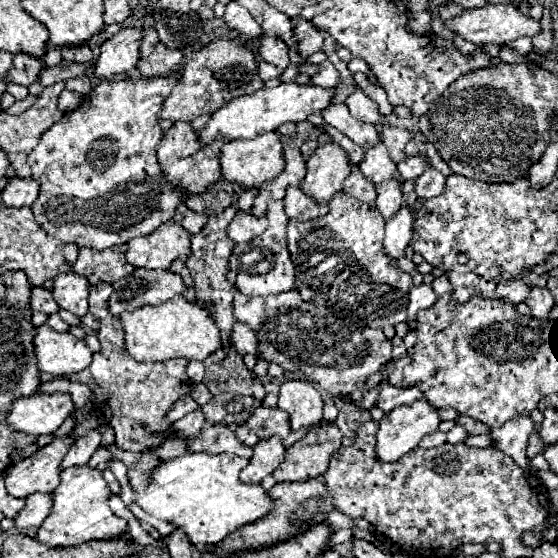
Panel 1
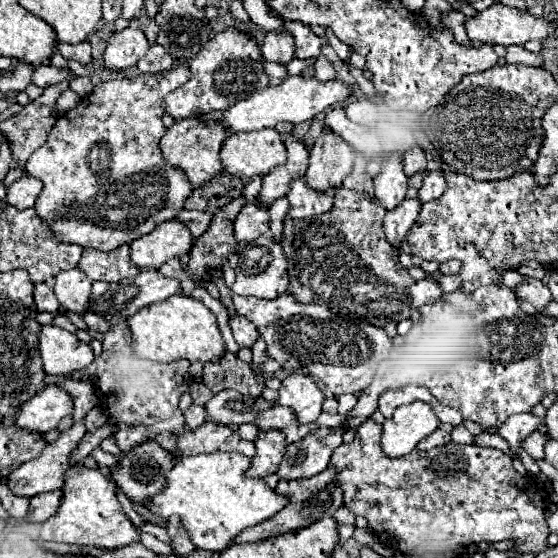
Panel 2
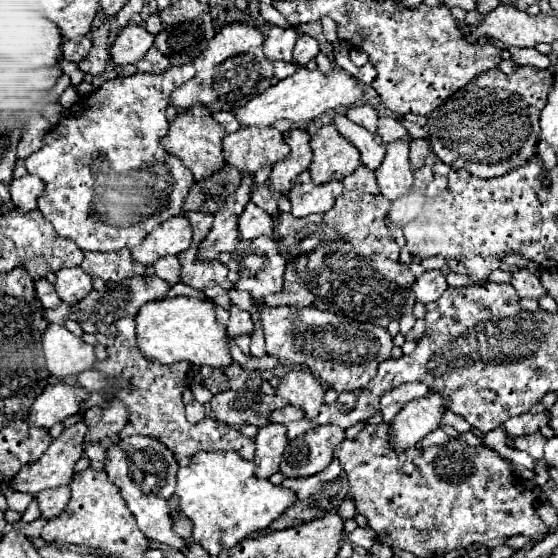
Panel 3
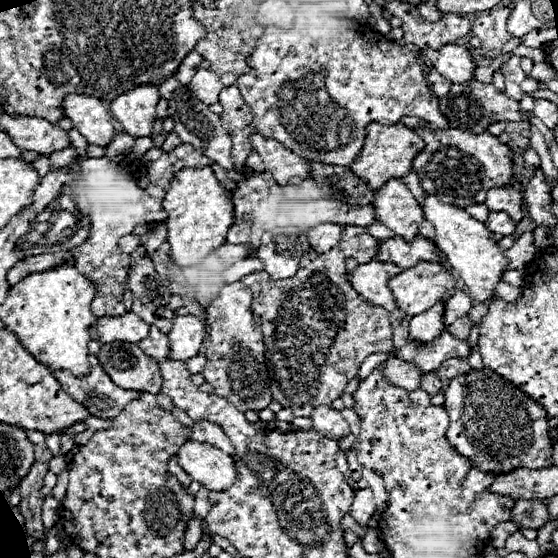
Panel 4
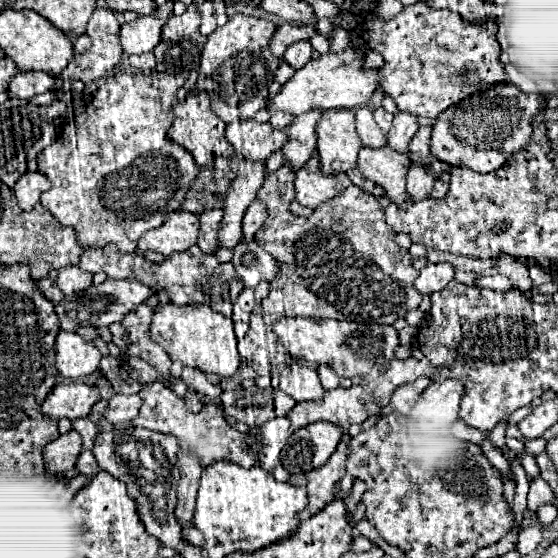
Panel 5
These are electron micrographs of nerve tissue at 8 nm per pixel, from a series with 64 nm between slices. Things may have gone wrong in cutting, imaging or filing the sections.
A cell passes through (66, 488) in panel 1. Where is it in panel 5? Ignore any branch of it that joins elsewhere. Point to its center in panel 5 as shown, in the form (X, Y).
(102, 523)

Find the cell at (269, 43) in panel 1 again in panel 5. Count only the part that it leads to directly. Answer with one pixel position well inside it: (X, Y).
(286, 35)

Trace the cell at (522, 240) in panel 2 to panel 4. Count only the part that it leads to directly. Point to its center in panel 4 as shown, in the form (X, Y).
(444, 514)

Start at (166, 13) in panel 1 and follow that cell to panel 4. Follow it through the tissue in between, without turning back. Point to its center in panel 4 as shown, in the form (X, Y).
(473, 107)

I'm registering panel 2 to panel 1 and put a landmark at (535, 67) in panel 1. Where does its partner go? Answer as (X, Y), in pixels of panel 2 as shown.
(535, 67)

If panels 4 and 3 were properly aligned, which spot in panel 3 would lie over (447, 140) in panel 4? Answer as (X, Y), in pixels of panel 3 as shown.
(206, 73)

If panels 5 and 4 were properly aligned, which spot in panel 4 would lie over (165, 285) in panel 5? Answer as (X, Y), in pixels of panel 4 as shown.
(234, 174)

